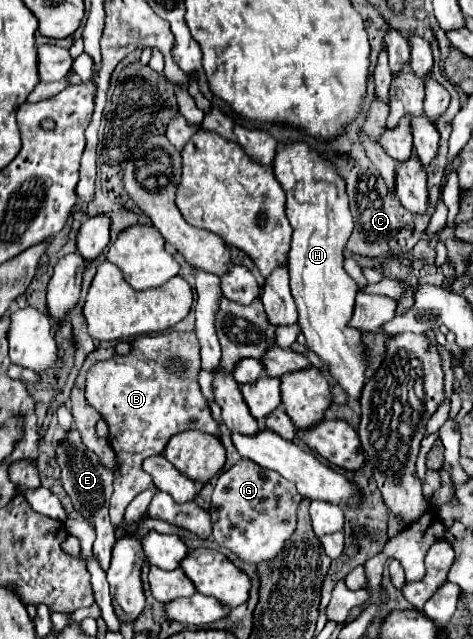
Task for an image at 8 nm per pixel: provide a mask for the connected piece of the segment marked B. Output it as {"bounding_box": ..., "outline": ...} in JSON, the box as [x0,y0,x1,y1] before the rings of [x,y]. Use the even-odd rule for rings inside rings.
{"bounding_box":[85,332,219,526],"outline":[[[169,332],[135,338],[127,356],[97,362],[87,372],[85,398],[107,420],[109,442],[119,462],[119,478],[113,478],[115,490],[109,506],[113,526],[121,524],[127,504],[153,484],[141,468],[147,456],[163,454],[169,438],[183,430],[201,430],[219,436],[217,422],[211,418],[207,400],[197,384],[199,370],[201,356],[197,336],[191,332]]]}

